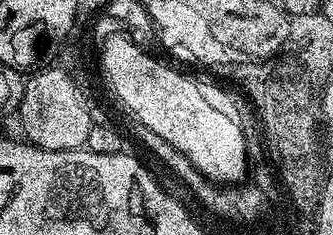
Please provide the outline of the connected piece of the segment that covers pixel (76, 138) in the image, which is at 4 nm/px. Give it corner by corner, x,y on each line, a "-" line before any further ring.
62,69
41,71
30,74
25,80
25,92
21,102
19,120
26,140
35,147
52,151
76,151
84,148
88,141
88,131
95,123
89,116
89,107
81,96
75,79

